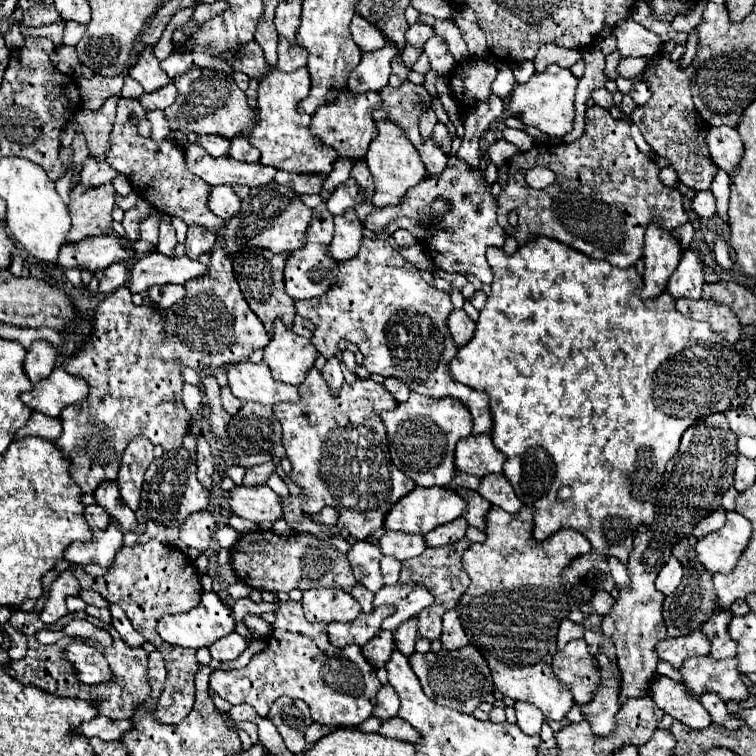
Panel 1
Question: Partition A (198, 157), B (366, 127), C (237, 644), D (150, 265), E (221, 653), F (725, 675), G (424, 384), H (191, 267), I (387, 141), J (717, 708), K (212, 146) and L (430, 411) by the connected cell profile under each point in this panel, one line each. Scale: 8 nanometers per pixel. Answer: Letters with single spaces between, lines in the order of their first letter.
A
B
C E
D H
F
G
I
J
K
L

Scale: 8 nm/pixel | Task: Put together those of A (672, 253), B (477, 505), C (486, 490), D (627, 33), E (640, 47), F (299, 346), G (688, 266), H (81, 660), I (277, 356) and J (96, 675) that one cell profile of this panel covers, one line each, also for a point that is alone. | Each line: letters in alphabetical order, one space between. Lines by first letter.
A
B
C
D E
F I
G
H J

